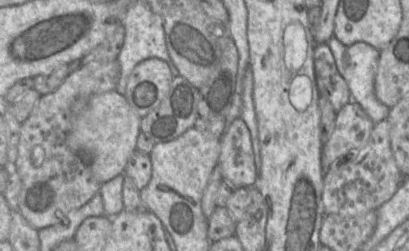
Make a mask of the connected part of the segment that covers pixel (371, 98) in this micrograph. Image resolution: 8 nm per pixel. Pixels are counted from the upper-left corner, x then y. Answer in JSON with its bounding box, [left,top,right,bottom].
[327,36,390,124]

